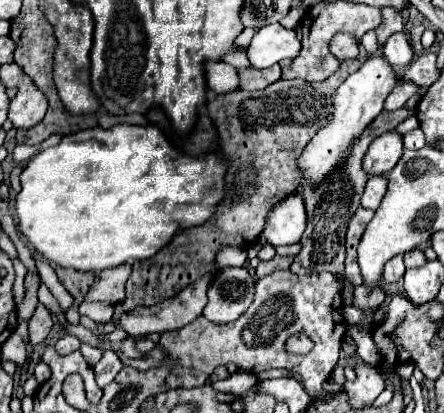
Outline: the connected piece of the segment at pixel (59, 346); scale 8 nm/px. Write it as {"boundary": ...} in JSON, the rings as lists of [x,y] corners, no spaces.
{"boundary":[[[64,335],[58,343],[56,343],[56,351],[58,355],[70,355],[74,349],[80,347],[80,339],[74,335]]]}

